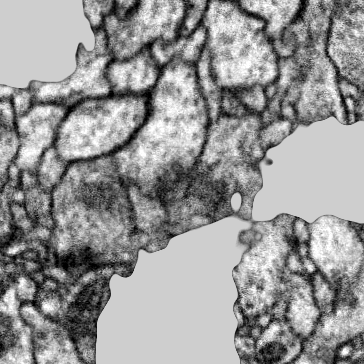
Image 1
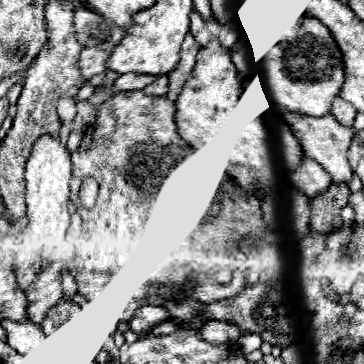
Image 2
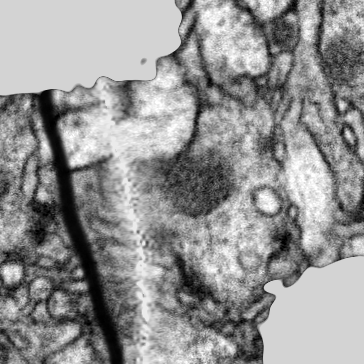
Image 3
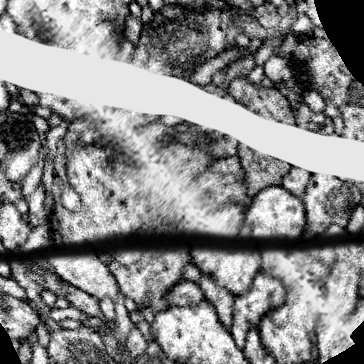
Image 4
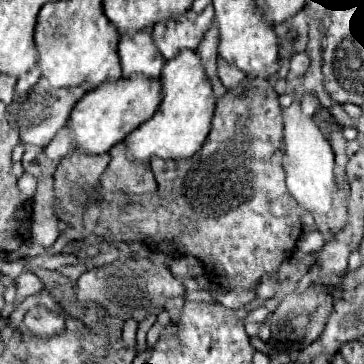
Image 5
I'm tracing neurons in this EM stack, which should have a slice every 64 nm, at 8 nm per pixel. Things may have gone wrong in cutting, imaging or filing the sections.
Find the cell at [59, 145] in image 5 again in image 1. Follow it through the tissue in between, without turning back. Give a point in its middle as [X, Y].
[52, 170]

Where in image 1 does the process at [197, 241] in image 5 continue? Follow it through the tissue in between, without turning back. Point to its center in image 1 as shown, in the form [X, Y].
[236, 182]

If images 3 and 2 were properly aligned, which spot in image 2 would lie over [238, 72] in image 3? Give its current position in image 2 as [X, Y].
[142, 67]

